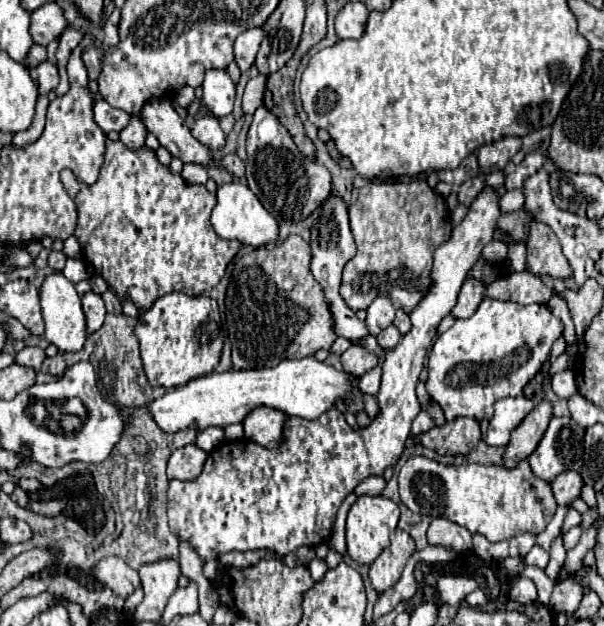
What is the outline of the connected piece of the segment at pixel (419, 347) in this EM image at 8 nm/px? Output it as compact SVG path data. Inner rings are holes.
M486 188L470 206L466 218L460 226L452 230L452 236L436 248L434 252L434 268L430 274L430 290L424 294L420 304L410 312L412 330L402 336L396 348L386 352L384 364L382 364L382 384L378 390L378 416L372 418L372 422L366 428L350 428L344 420L344 414L336 408L326 410L316 420L302 420L296 416L290 416L284 426L284 438L276 448L262 448L250 440L234 440L234 442L222 442L216 450L212 450L204 462L204 468L198 478L194 480L170 480L168 484L168 522L170 530L178 536L188 540L194 550L202 556L202 560L218 558L220 554L238 550L260 550L268 548L276 552L278 558L284 558L286 554L294 552L300 546L318 546L330 538L332 526L336 522L336 512L342 504L342 500L368 476L382 476L382 472L388 466L394 466L402 452L404 442L410 436L410 424L420 412L420 404L416 400L416 384L418 376L424 368L424 358L428 350L434 344L438 324L444 316L452 312L456 306L460 288L472 270L472 266L478 262L482 250L486 244L490 244L496 220L500 216L498 208L498 196L492 188Z

